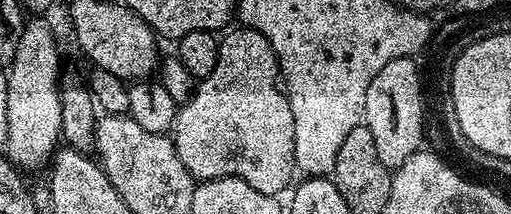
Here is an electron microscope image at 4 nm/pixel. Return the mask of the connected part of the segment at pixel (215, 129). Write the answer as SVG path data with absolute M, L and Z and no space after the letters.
M232 27L226 33L228 36L220 39L213 74L198 81L191 97L178 105L173 129L177 158L181 158L185 170L189 170L196 182L236 176L249 182L253 190L261 190L261 194L279 196L292 187L297 176L293 154L293 110L287 101L286 91L282 87L275 88L275 83L280 83L281 73L273 46L269 46L257 30L238 27Z

